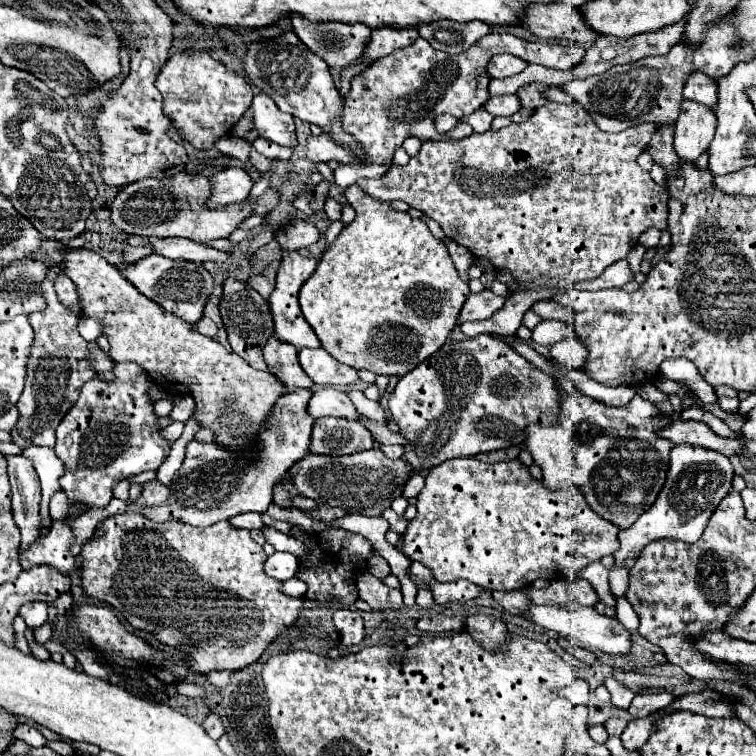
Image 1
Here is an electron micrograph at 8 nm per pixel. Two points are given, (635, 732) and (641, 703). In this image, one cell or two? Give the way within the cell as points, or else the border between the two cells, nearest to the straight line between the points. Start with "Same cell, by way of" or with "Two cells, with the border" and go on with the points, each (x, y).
Two cells, with the border (632, 719), (647, 718), (652, 714), (665, 710)

